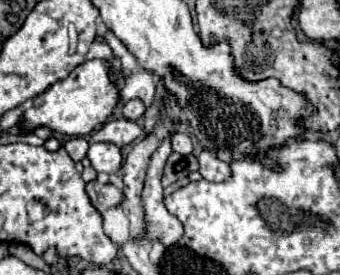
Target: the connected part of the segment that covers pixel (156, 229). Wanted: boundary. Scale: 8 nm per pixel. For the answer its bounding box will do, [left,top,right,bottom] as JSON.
[140,120,182,246]

